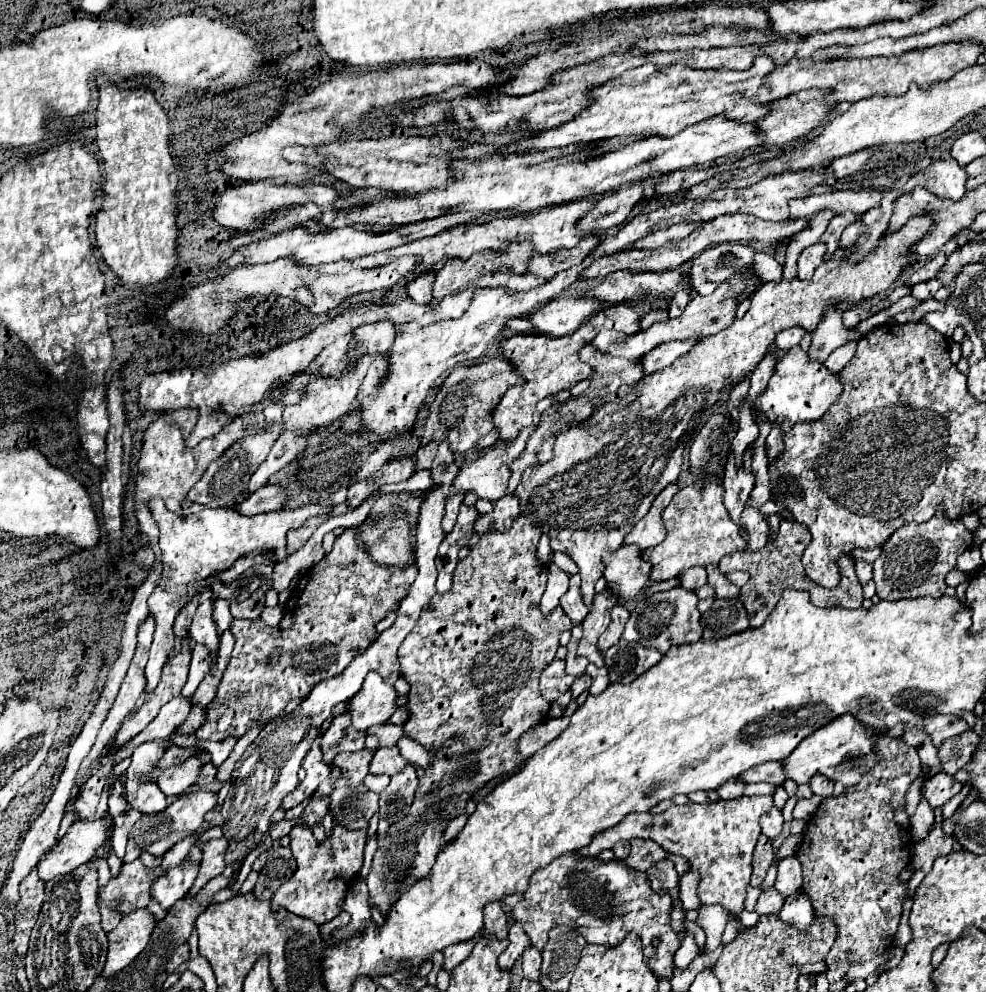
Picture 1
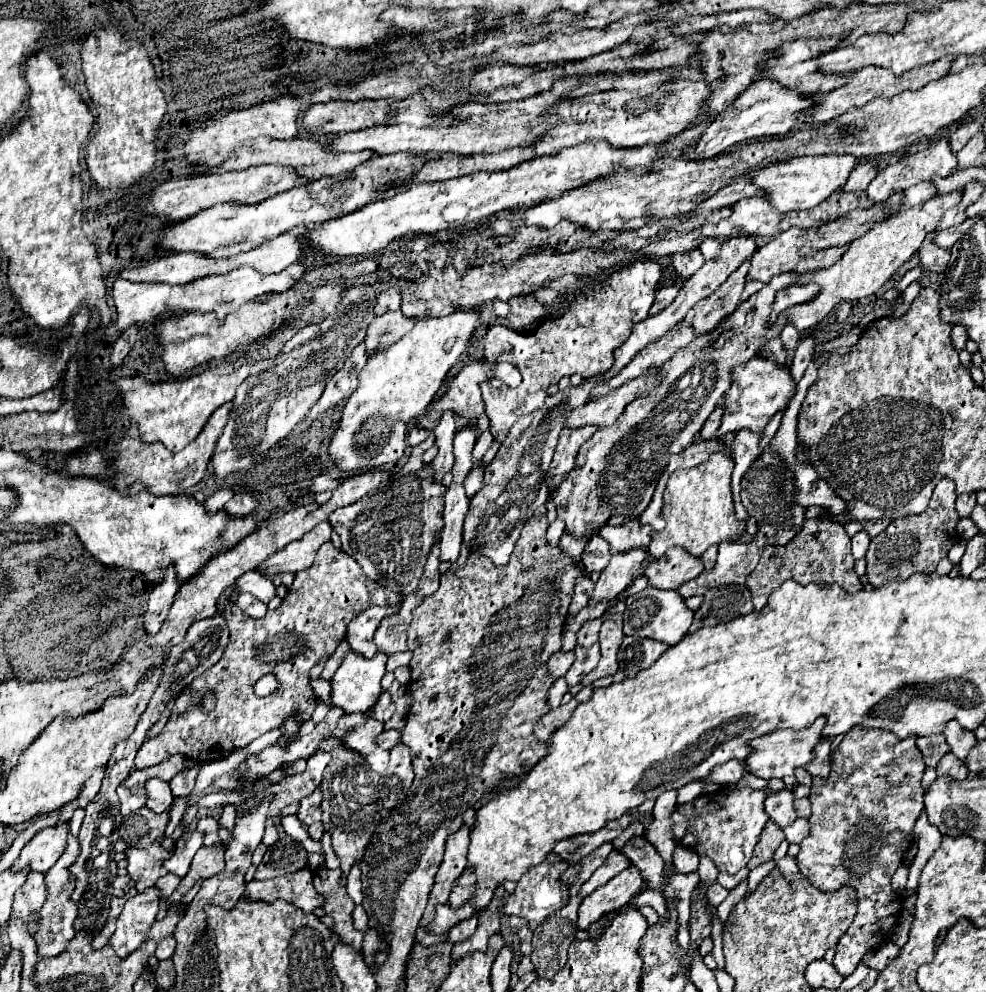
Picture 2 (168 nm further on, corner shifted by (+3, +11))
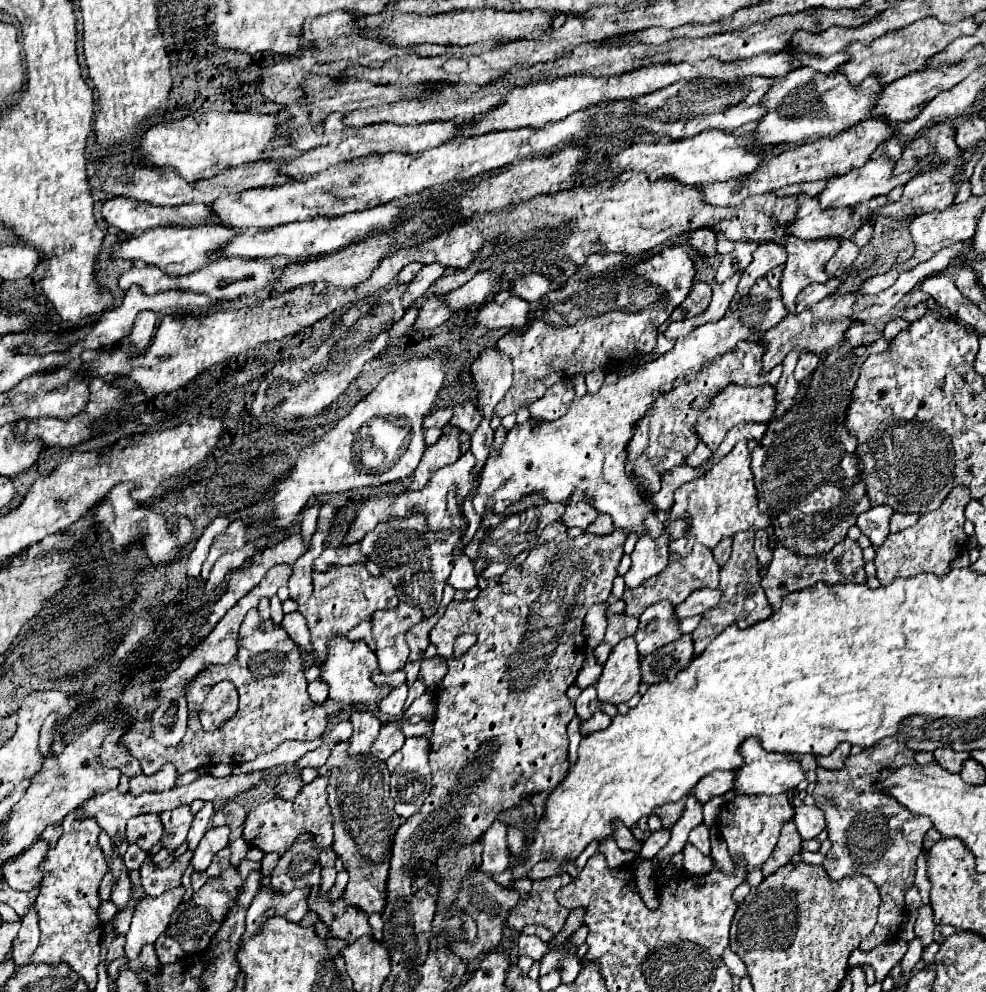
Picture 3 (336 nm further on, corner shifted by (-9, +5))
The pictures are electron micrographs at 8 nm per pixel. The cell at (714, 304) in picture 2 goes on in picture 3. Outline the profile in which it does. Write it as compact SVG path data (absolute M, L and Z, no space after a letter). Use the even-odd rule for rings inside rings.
M761 243L755 253L753 253L753 261L751 265L743 271L743 277L739 281L739 287L743 287L743 295L735 295L735 299L731 301L731 309L737 309L737 303L747 295L747 291L753 287L753 283L761 277L767 275L767 271L771 271L773 267L785 263L787 259L787 251L783 245L779 243Z

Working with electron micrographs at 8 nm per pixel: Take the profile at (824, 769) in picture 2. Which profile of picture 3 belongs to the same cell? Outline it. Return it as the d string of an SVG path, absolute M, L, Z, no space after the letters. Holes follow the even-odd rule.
M841 743L831 755L825 755L825 757L817 757L817 763L825 769L841 769L845 759L849 757L849 751L851 751L851 745L849 743Z

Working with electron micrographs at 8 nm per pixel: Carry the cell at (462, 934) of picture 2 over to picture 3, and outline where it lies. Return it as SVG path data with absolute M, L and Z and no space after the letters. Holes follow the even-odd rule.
M495 819L493 825L483 835L483 863L481 871L493 875L507 869L511 861L511 851L507 845L507 823Z

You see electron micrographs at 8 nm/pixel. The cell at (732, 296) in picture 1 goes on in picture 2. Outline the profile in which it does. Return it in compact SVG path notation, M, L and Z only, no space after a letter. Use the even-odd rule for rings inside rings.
M901 191L893 193L885 203L877 203L871 209L855 209L855 211L847 213L847 217L841 217L839 221L831 221L829 225L821 225L819 229L795 229L795 227L791 227L791 229L783 231L781 235L777 235L767 245L755 249L755 253L751 255L751 273L747 273L747 283L749 281L767 283L773 275L779 275L779 273L785 273L785 271L793 271L801 257L813 255L815 251L825 249L825 247L843 247L843 245L855 241L857 237L867 233L873 223L885 219L883 207L889 207L891 211L895 211L899 207L899 199L901 199Z

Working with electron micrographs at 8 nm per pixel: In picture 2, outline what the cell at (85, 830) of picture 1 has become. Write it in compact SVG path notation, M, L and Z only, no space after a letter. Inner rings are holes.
M59 823L55 827L37 831L33 839L29 839L29 843L23 847L21 855L13 863L13 869L17 871L25 865L31 865L33 871L47 873L47 869L51 869L51 865L55 865L55 861L63 855L67 835L69 835L67 823Z

